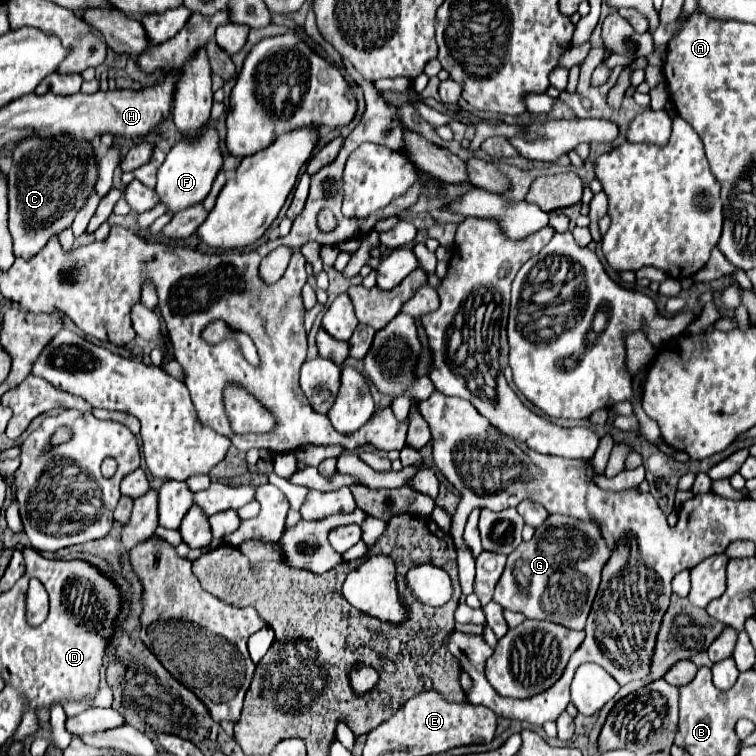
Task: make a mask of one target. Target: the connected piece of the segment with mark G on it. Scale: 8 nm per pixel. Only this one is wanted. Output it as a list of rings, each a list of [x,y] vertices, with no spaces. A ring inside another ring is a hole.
[[[549,515],[543,525],[535,529],[535,535],[531,541],[521,543],[507,559],[507,567],[495,587],[495,597],[503,609],[523,613],[525,619],[539,619],[539,621],[551,621],[557,625],[563,625],[567,629],[581,631],[585,627],[585,619],[589,615],[591,603],[595,599],[595,593],[601,583],[601,571],[607,565],[611,557],[611,549],[607,547],[599,527],[595,521],[581,521],[567,515]]]

